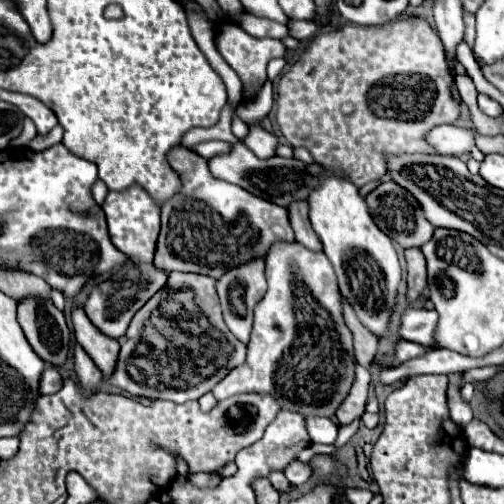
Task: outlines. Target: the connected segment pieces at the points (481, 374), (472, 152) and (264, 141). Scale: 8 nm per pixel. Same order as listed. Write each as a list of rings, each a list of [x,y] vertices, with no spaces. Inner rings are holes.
[[[483,366],[483,368],[473,368],[473,370],[469,370],[469,372],[465,372],[463,374],[463,382],[475,382],[475,380],[489,380],[489,378],[493,378],[493,372],[501,372],[503,370],[503,366]]]
[[[435,126],[427,142],[437,148],[437,154],[449,154],[449,156],[463,156],[469,154],[475,160],[483,160],[483,152],[475,146],[475,130],[473,128],[459,128],[459,126]]]
[[[251,128],[249,136],[243,140],[247,144],[247,148],[251,148],[259,158],[271,158],[275,156],[275,150],[279,146],[279,140],[275,134],[267,132],[267,130],[259,130],[259,128]]]

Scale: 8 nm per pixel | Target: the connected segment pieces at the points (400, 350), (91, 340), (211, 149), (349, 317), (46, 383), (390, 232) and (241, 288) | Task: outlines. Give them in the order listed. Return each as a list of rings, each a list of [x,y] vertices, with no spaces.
[[[399,342],[397,344],[397,350],[395,350],[395,358],[397,362],[407,362],[407,360],[413,360],[413,358],[419,358],[419,356],[425,356],[429,352],[429,348],[425,346],[419,346],[415,342]]]
[[[83,308],[73,310],[73,330],[75,330],[75,338],[83,346],[83,350],[91,356],[91,360],[103,372],[103,376],[109,378],[111,370],[115,370],[115,362],[119,358],[119,342],[101,334],[89,322]]]
[[[209,140],[209,142],[203,142],[203,144],[199,144],[197,148],[193,148],[195,152],[199,152],[203,158],[213,158],[213,156],[217,156],[217,154],[227,154],[227,152],[231,152],[231,146],[233,144],[229,144],[229,142],[221,142],[221,140]]]
[[[345,302],[345,306],[343,306],[343,316],[345,316],[345,320],[347,320],[349,330],[353,332],[357,362],[359,362],[359,366],[363,366],[365,370],[369,370],[371,364],[373,364],[373,360],[375,360],[379,340],[377,340],[377,336],[373,336],[373,334],[357,320],[355,312],[351,310],[351,306],[349,306],[347,302]]]
[[[49,366],[41,376],[41,394],[53,394],[53,392],[59,392],[61,388],[63,388],[61,374],[57,372],[57,368]]]
[[[381,182],[375,190],[371,190],[365,196],[365,202],[379,230],[383,230],[399,246],[413,248],[413,246],[423,246],[425,242],[431,240],[435,228],[431,226],[431,222],[427,222],[423,208],[419,206],[419,202],[415,202],[415,196],[409,190],[403,190],[403,186],[399,186],[397,182]]]
[[[253,260],[249,264],[243,264],[237,270],[229,270],[227,274],[223,274],[223,278],[217,280],[217,294],[223,308],[223,320],[227,328],[235,334],[235,338],[239,338],[243,344],[249,342],[249,334],[253,326],[253,308],[263,298],[265,290],[267,290],[265,260]]]

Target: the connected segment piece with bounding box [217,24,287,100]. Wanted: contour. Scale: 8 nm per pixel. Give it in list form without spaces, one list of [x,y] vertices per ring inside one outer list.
[[[223,24],[217,30],[217,50],[225,58],[225,62],[239,74],[243,86],[245,86],[245,100],[251,100],[259,94],[263,84],[267,82],[267,64],[273,58],[283,58],[287,54],[287,48],[281,40],[271,38],[253,38],[247,34],[239,24]]]

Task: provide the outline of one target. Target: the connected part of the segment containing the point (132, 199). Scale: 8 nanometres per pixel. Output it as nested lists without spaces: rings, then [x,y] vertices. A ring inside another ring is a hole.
[[[131,186],[123,192],[109,192],[101,206],[107,216],[111,242],[123,250],[131,262],[153,262],[155,242],[159,236],[159,208],[155,206],[157,204],[139,186]]]

